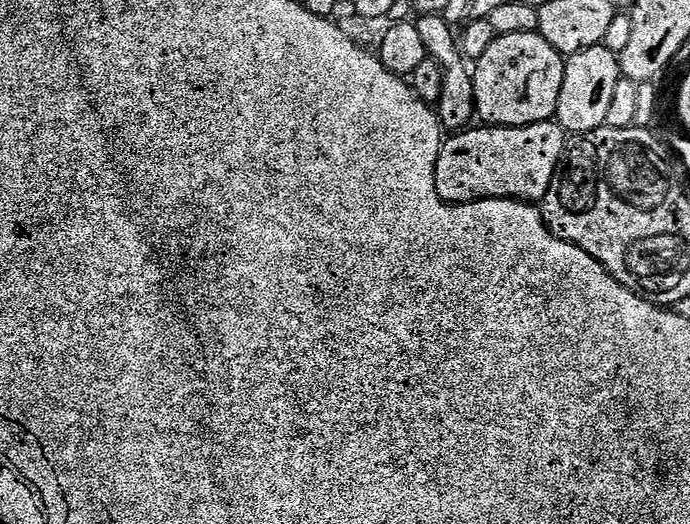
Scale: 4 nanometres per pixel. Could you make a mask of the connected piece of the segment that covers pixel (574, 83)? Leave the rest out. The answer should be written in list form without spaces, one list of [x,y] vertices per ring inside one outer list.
[[[597,46],[577,52],[567,61],[564,71],[563,92],[560,95],[558,116],[566,122],[569,133],[587,134],[597,132],[607,125],[607,115],[614,103],[614,92],[622,77],[622,60],[608,49],[608,46]]]

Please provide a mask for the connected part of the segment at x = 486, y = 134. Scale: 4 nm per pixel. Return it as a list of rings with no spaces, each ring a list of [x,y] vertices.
[[[543,120],[537,124],[527,124],[521,128],[502,128],[499,126],[476,126],[469,127],[467,130],[461,131],[459,134],[453,135],[453,140],[445,139],[442,147],[435,157],[436,164],[436,192],[441,196],[445,205],[453,204],[472,204],[475,200],[522,200],[525,202],[541,202],[548,196],[548,191],[553,191],[554,181],[557,179],[558,173],[562,168],[562,161],[566,156],[566,147],[564,148],[564,136],[566,137],[566,128],[563,123],[553,122],[552,120]]]

